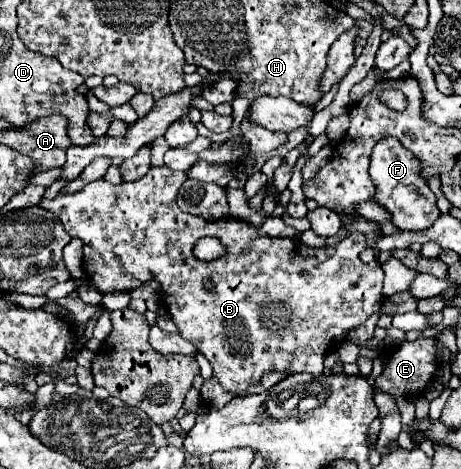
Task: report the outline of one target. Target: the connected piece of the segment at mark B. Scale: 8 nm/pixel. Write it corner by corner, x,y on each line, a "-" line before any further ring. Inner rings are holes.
162,166
162,168
150,168
148,174
136,182
122,182
118,186
106,182
106,180
96,180
96,182
90,182
88,186
84,186
80,192
76,194
60,194
56,196
54,200
42,200
40,206
44,206
46,210
54,212
66,232
70,236
76,236
76,238
82,238
84,242
84,270
88,274
88,278
92,280
92,284
104,294
104,292
112,292
112,290
134,290
138,288
140,284
148,282
148,280
156,280
162,288
162,302
168,306
168,312
170,316
174,318
174,324
178,326
178,332
182,334
184,340
192,342
212,364
212,370
214,370
214,378
218,378
218,382
222,384
222,388
226,388
226,392
234,394
234,396
246,396
248,390
250,390
250,384
260,384
260,378
266,374
266,372
290,372
290,374
298,374
298,372
308,372
312,376
320,376
322,370
324,370
324,356
330,352
332,344
342,344
348,336
348,332
360,324
364,324
368,320
368,316
376,314
380,310
380,300
382,300
382,270
380,270
380,264
364,264
360,260
360,252
366,248
366,236
362,232
352,232
348,234
346,238
342,238
338,244
334,246
324,246
324,248
308,248
296,240
296,238
270,238
270,236
254,236
254,226
252,224
246,224
242,220
236,220
236,218
222,218
218,222
206,222
202,220
200,216
192,216
192,214
186,214
182,212
178,206
176,206
176,196
178,196
178,190
180,186
184,184
188,176
184,172
172,172
170,168
-
202,236
214,236
218,238
224,248
228,248
228,252
222,256
222,258
216,258
216,260
210,260
210,262
202,262
198,260
192,250
196,246
196,242
202,238

